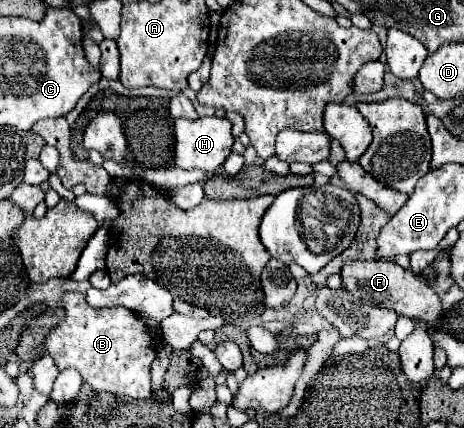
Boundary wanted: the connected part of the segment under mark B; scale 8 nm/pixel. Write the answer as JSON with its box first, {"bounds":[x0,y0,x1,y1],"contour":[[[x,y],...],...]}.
{"bounds":[44,293,161,399],"contour":[[[80,293],[64,295],[66,319],[46,337],[44,353],[52,355],[62,369],[76,369],[94,391],[110,391],[134,399],[150,397],[150,365],[161,341],[150,333],[140,317],[124,307],[94,309]]]}

